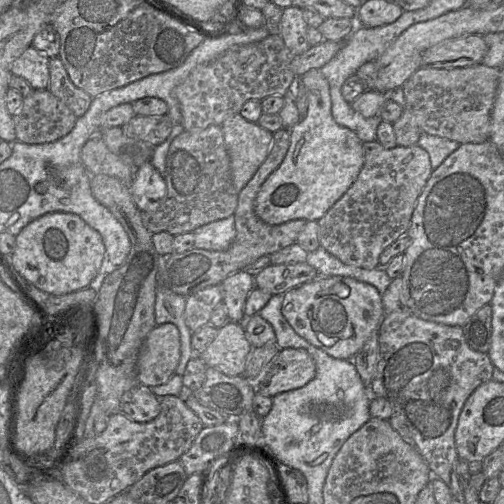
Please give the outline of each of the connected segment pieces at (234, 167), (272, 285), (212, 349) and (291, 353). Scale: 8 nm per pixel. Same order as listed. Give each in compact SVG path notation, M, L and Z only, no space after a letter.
M239 113L227 117L221 124L224 141L230 157L232 180L237 193L251 180L269 154L273 133L252 123Z
M307 262L269 265L254 277L255 287L272 295L284 294L289 289L311 281L319 276Z
M228 321L218 329L217 336L201 353L197 354L207 367L227 376L241 376L252 346L248 342L244 323Z
M280 349L254 380L255 389L263 396L274 397L305 386L315 374L315 362L305 349Z

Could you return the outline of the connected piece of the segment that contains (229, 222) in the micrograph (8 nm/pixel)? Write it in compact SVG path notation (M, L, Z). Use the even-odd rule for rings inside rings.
M234 215L202 225L196 228L193 233L194 248L210 251L225 251L235 239Z

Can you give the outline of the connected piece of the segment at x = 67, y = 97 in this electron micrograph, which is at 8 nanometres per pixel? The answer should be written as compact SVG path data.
M59 56L49 58L47 90L61 100L77 118L87 112L92 101L90 95L72 83Z

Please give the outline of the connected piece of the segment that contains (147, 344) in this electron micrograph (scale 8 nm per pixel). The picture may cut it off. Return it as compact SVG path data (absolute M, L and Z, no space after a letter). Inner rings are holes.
M172 323L154 327L146 336L137 359L137 379L147 387L168 382L180 361L180 334Z

